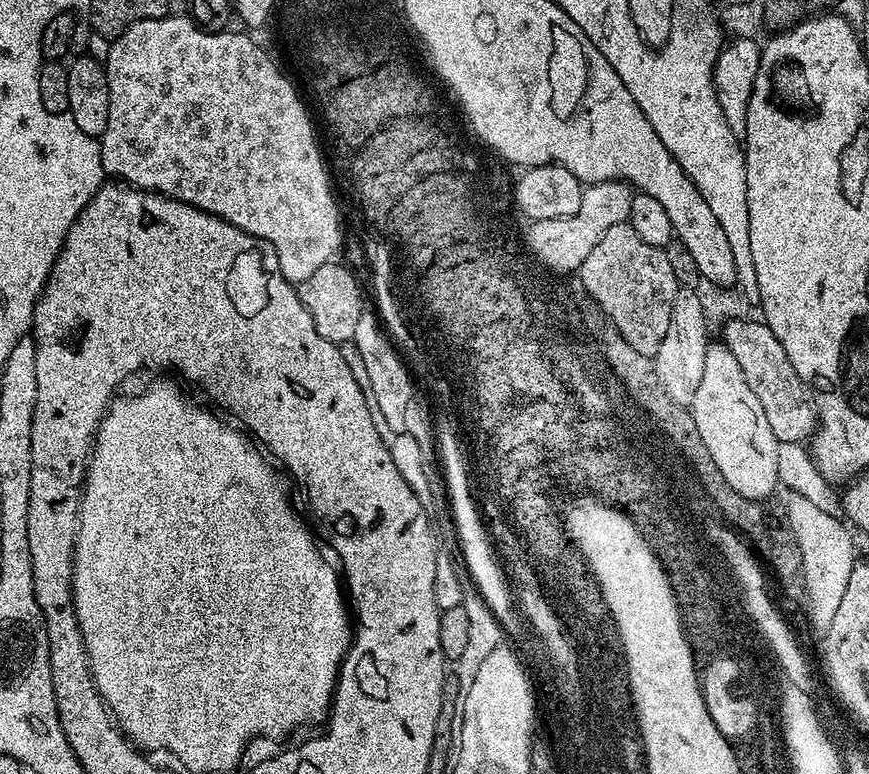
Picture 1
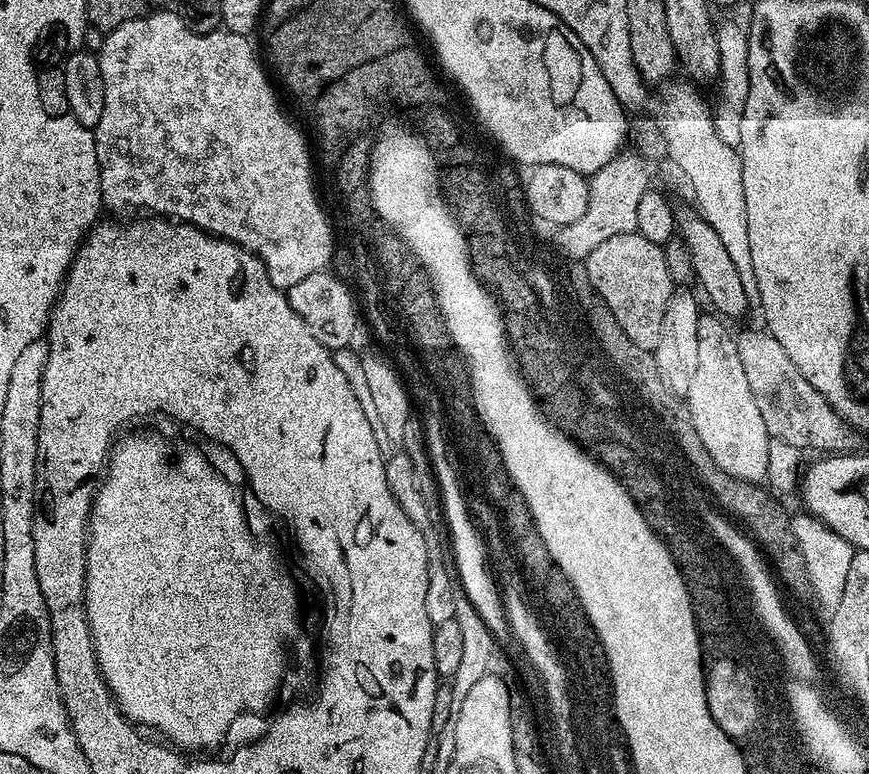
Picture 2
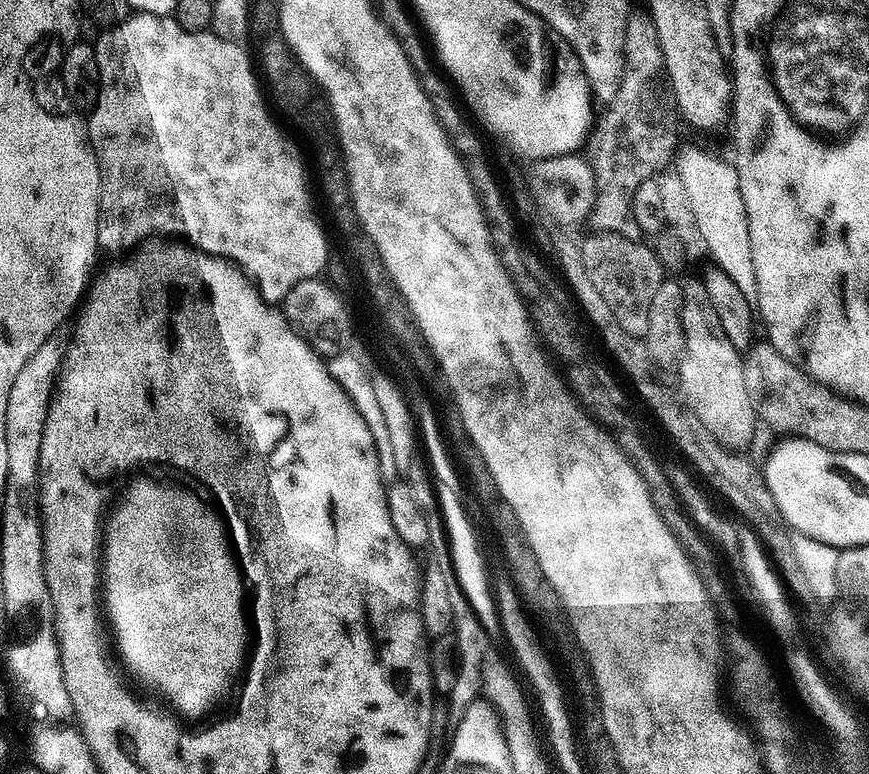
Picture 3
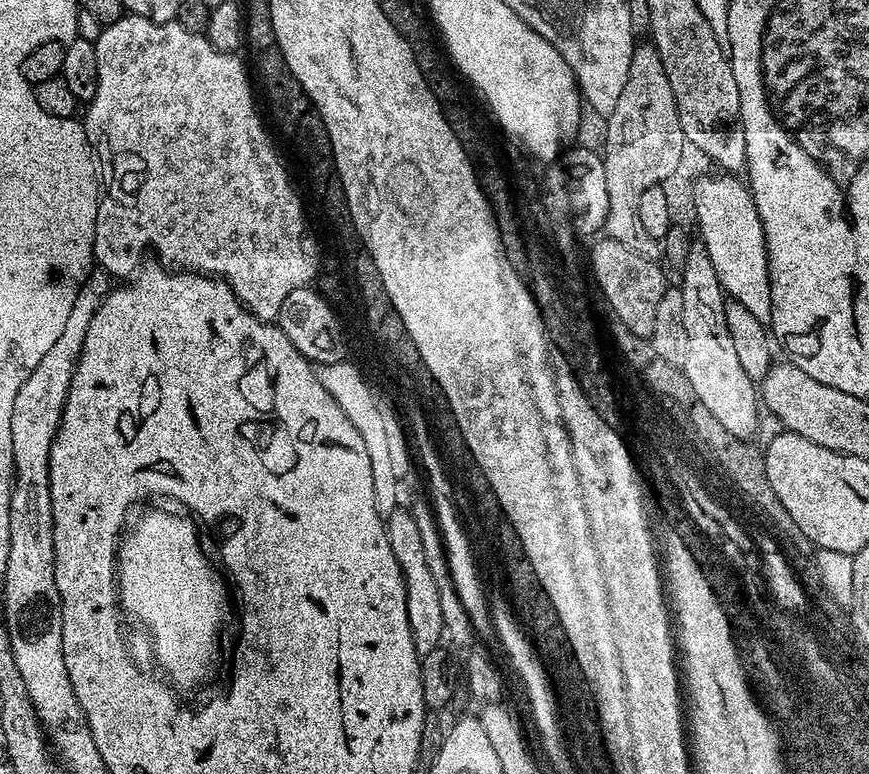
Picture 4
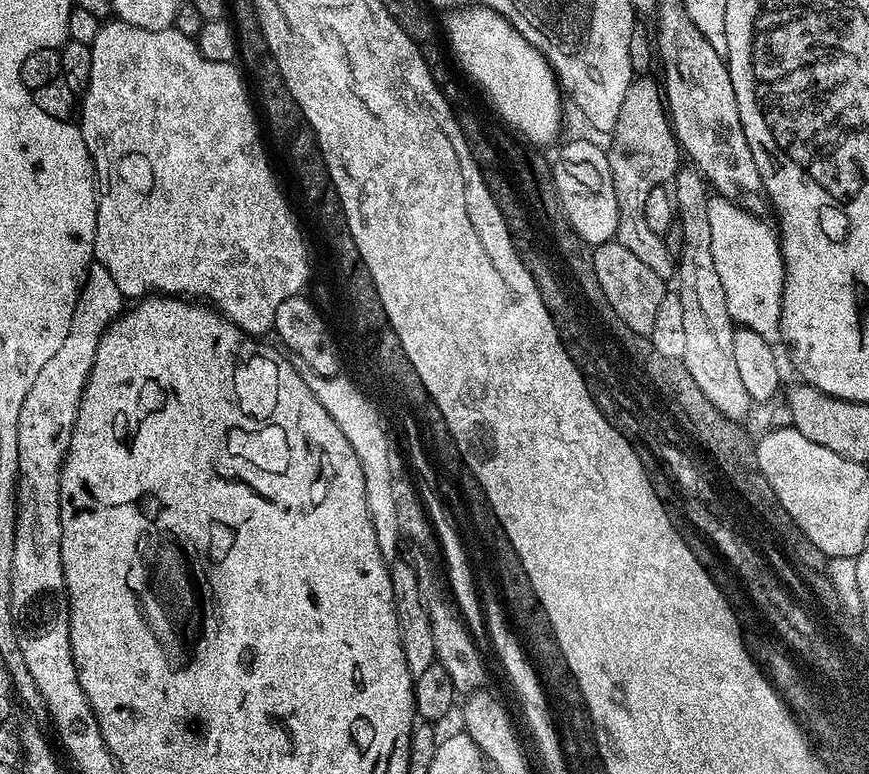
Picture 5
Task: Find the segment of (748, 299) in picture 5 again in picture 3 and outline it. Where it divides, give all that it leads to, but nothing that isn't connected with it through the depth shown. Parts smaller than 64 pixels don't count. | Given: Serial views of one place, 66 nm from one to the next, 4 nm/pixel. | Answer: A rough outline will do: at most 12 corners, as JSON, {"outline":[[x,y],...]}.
{"outline":[[678,152],[715,265],[755,297],[748,214],[735,163]]}

